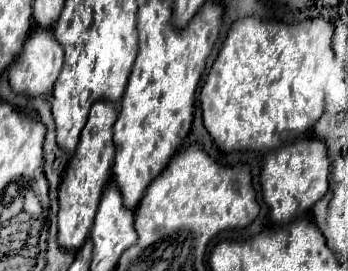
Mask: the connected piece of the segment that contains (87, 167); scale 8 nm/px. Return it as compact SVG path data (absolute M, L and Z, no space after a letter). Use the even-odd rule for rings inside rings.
M100 99L92 105L86 127L82 129L76 153L68 163L66 173L62 175L62 185L58 187L58 243L64 249L80 249L92 227L96 207L102 195L104 185L110 181L110 169L114 161L112 145L112 127L118 117L118 107L112 101Z

